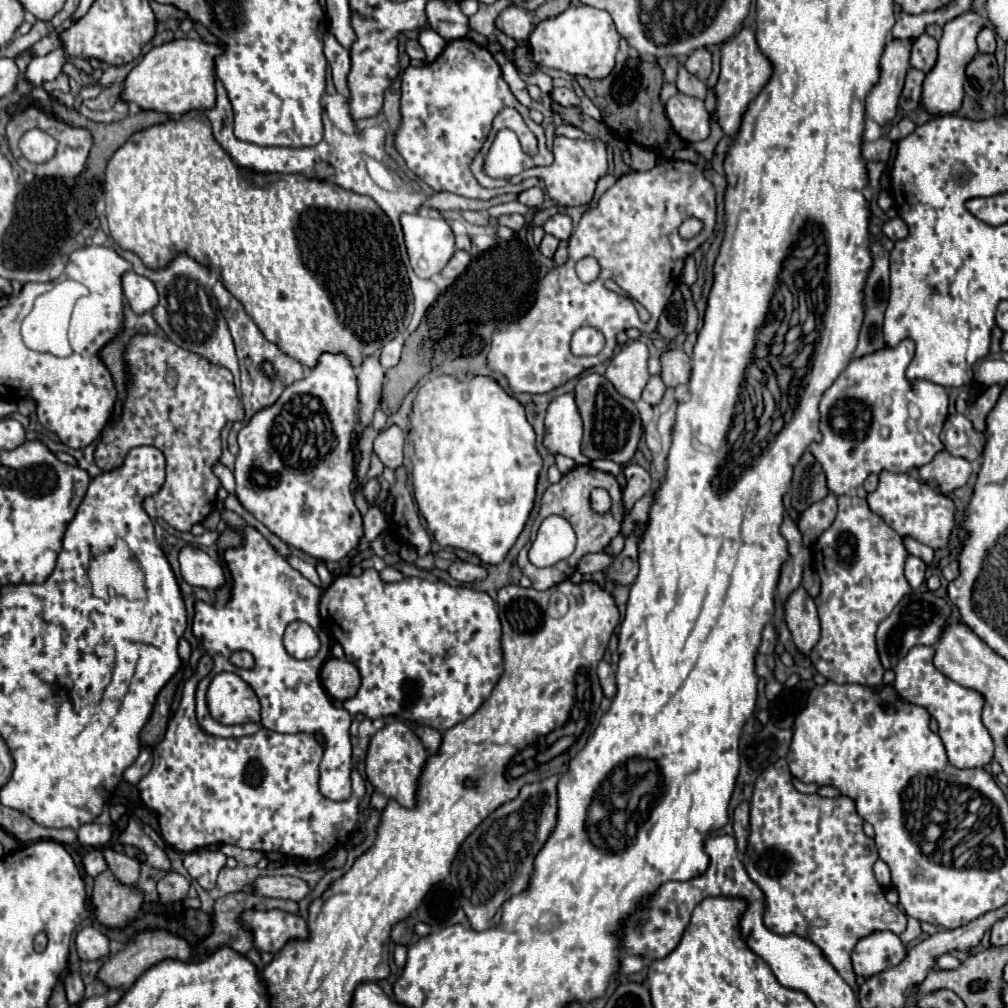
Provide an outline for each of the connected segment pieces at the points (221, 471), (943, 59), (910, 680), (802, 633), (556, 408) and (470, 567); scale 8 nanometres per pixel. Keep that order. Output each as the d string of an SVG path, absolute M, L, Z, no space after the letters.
M216 465L214 467L214 473L218 475L218 479L222 481L222 487L230 493L230 495L236 495L236 481L234 481L234 475L232 475L232 471L228 471L224 465Z
M976 11L958 15L956 19L948 21L944 25L944 35L938 43L938 63L926 75L924 93L922 93L922 103L930 113L952 113L952 111L960 109L962 97L964 97L964 71L966 71L966 65L978 55L976 35L988 25L990 25L990 21L982 15L978 15Z
M916 645L912 651L900 659L900 663L894 667L896 679L894 687L896 691L910 703L926 707L926 711L938 721L940 729L938 735L944 741L948 761L958 769L970 769L970 767L984 767L992 761L994 755L994 743L990 733L980 721L984 699L980 693L966 689L954 681L950 681L946 675L940 675L940 671L932 665L934 647Z
M800 585L784 603L784 619L800 653L808 655L820 639L820 621L814 599Z
M564 393L550 401L544 425L548 429L548 433L544 437L544 445L552 453L568 455L578 465L590 463L590 459L584 457L580 451L582 419L580 419L580 411L576 407L574 393Z
M454 561L448 569L450 577L460 581L460 583L474 583L474 581L482 581L486 579L488 571L484 565L474 565L474 563L466 563L466 561Z

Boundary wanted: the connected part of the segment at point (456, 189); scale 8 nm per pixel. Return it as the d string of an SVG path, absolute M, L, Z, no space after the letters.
M456 39L446 45L440 57L426 67L408 67L402 75L400 113L402 125L396 133L396 149L406 159L408 167L426 181L434 191L448 191L462 197L490 199L504 193L522 193L540 183L538 177L526 179L518 185L506 185L500 189L482 187L470 171L470 163L482 149L494 117L504 109L514 107L538 137L538 155L534 165L548 167L552 153L546 149L544 129L528 115L528 107L520 105L510 87L502 79L500 65L486 47L476 45L470 39Z

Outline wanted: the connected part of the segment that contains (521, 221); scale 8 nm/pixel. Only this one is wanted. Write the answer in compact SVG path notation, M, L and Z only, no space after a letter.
M514 213L514 215L502 215L498 219L498 225L506 225L506 227L510 227L514 231L520 231L526 225L526 219L524 219L524 215L518 215L518 213Z

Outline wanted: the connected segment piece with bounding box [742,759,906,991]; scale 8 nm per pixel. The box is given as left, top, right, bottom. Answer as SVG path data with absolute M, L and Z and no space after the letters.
M778 759L756 779L750 801L750 837L746 853L742 855L744 869L764 893L764 925L776 935L800 935L802 939L816 943L828 963L854 991L858 989L850 963L854 945L862 937L868 937L876 931L892 931L902 935L906 929L906 915L896 905L886 901L884 889L878 885L872 873L878 851L874 839L864 833L862 825L864 819L860 819L856 803L846 795L828 799L820 795L798 793L792 785L788 761Z

